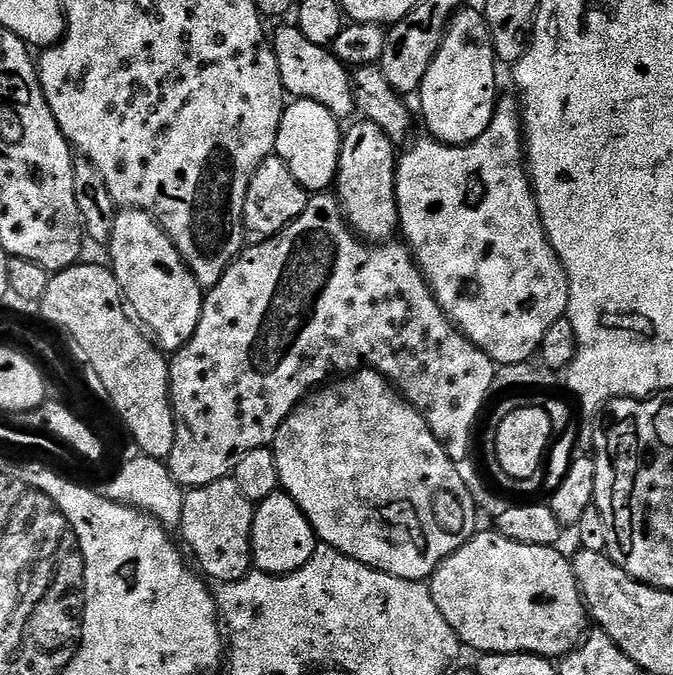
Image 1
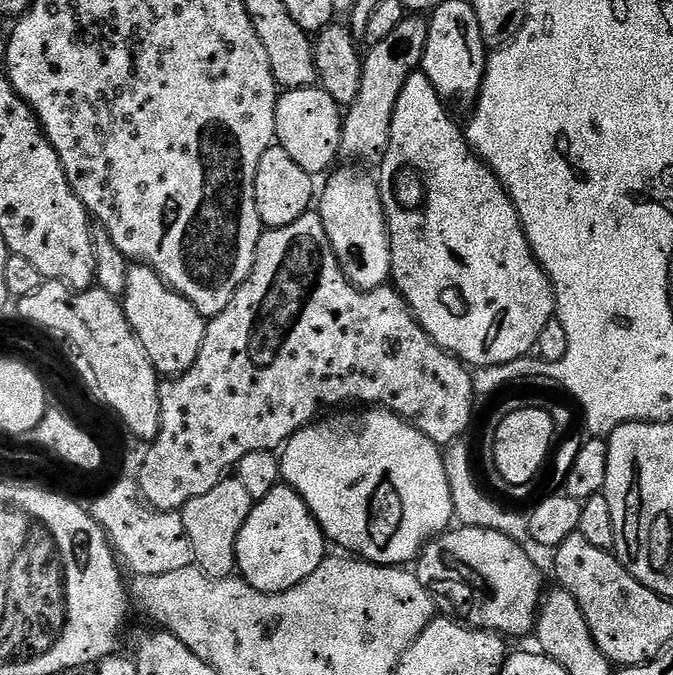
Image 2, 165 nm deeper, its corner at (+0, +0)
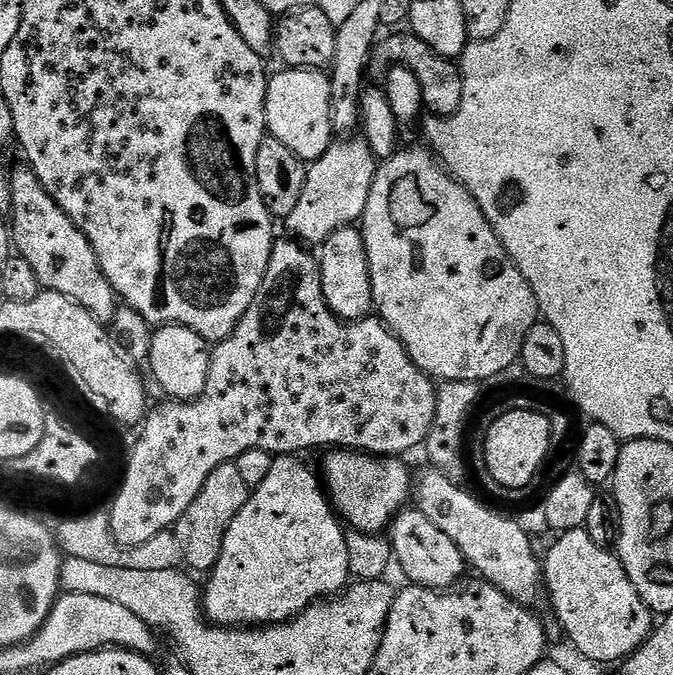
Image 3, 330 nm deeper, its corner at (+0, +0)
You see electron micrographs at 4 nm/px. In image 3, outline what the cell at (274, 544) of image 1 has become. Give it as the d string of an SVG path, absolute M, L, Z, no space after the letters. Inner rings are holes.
M295 455L276 456L270 466L270 475L264 479L262 486L251 489L246 506L242 506L242 510L238 514L238 518L234 518L234 522L230 522L230 530L226 530L226 542L222 542L222 554L218 558L218 562L212 567L210 575L207 577L208 588L203 589L202 603L204 606L204 614L211 623L217 626L267 626L270 624L284 624L288 620L293 620L298 614L302 614L311 604L325 598L335 597L337 594L349 587L350 577L350 554L346 546L346 528L342 523L339 515L334 511L325 489L322 487L322 480L319 475L316 476L303 464L303 459L297 458Z

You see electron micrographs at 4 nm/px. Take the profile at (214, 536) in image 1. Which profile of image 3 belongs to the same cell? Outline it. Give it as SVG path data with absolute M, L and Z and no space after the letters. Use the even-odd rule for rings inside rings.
M235 462L218 466L210 473L210 478L206 478L206 483L203 484L202 491L198 493L198 498L190 502L186 514L178 518L174 529L180 559L184 564L189 564L187 567L193 573L211 573L212 567L216 565L222 554L222 542L226 542L226 530L230 530L230 522L234 522L242 506L246 506L249 495L250 489L246 486L246 481L242 479Z

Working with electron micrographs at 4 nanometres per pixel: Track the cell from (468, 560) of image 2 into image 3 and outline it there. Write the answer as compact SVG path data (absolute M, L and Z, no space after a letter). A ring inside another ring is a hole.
M408 506L395 516L390 525L390 543L395 563L400 563L404 576L409 585L417 588L435 588L448 590L461 583L460 575L466 572L464 555L426 514L422 514L415 507Z

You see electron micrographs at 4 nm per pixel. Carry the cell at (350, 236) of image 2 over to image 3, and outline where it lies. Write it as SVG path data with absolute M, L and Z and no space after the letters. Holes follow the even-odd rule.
M359 227L343 228L334 234L325 244L319 245L318 263L320 266L320 281L322 282L322 294L326 298L326 306L332 313L345 322L349 320L366 320L373 315L372 287L370 286L370 266L366 258L366 246L364 245L364 233Z

